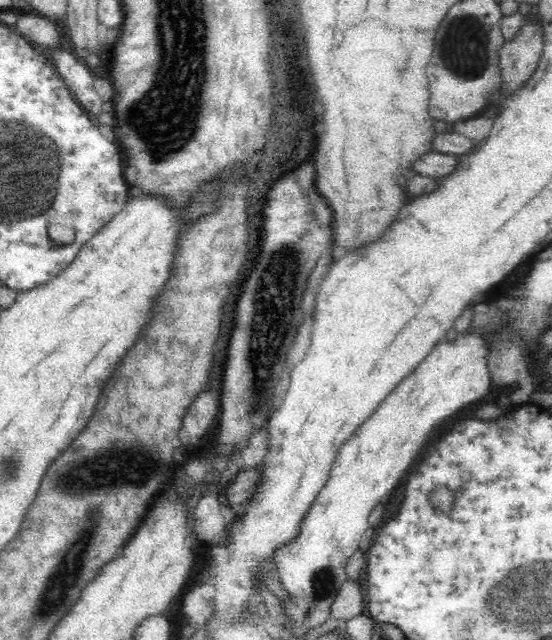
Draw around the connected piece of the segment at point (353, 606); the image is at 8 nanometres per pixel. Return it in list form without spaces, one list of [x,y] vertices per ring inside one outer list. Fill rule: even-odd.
[[[347,578],[331,603],[329,615],[332,622],[344,624],[363,611],[363,593],[356,580]]]

